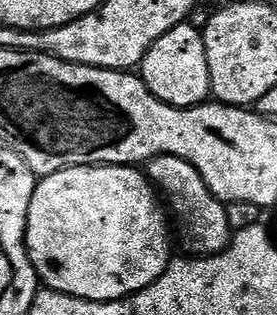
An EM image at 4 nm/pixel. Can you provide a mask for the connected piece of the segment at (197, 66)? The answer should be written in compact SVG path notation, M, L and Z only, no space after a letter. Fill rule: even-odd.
M179 23L170 33L158 37L141 61L138 74L144 80L149 93L171 107L199 107L209 98L212 90L210 69L206 61L204 36L198 28Z

